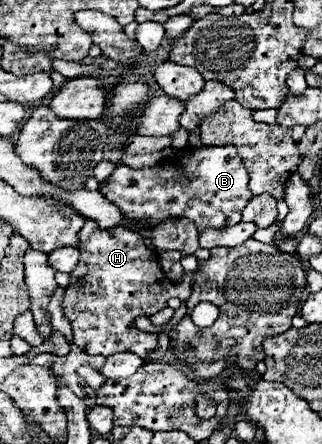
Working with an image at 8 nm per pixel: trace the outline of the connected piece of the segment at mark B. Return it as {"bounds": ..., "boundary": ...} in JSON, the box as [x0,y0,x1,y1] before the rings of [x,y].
{"bounds":[100,145,252,231],"boundary":[[[216,145],[202,149],[180,149],[148,169],[130,169],[118,165],[114,173],[100,183],[100,193],[116,203],[130,219],[164,221],[168,217],[186,217],[198,231],[206,227],[236,225],[242,209],[252,199],[248,189],[248,169],[240,161],[234,145]]]}

